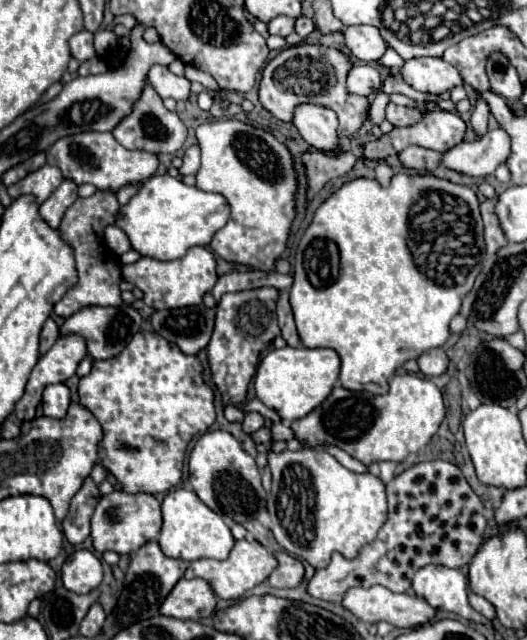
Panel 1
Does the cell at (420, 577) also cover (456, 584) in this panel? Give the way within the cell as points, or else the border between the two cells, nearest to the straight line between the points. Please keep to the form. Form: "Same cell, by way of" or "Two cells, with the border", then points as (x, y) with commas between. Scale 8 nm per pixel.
Same cell, by way of (430, 575), (450, 591)

